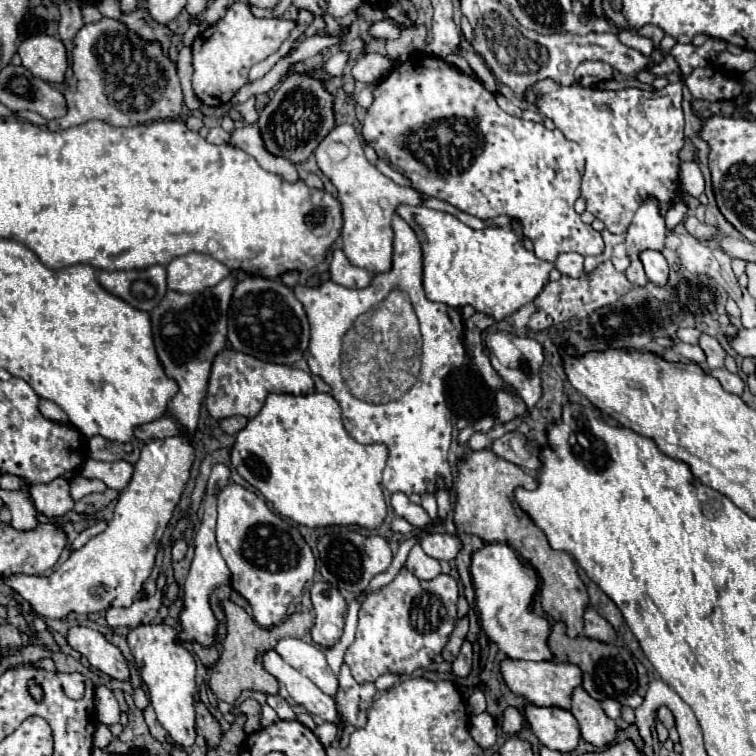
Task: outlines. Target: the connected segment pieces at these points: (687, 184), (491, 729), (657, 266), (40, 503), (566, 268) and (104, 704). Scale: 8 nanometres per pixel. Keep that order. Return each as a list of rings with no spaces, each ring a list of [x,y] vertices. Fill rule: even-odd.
[[[694,161],[680,165],[680,191],[692,197],[698,197],[704,193],[704,177]]]
[[[480,713],[480,715],[472,717],[470,719],[470,735],[480,747],[484,747],[484,749],[492,747],[496,741],[496,727],[494,727],[492,717],[488,713]]]
[[[644,249],[640,253],[640,261],[644,265],[644,271],[648,275],[648,279],[656,285],[664,285],[666,279],[668,279],[668,263],[666,259],[662,257],[660,251],[654,251],[654,249]]]
[[[56,477],[50,483],[38,483],[30,487],[30,495],[38,511],[46,517],[62,517],[74,507],[70,497],[70,479]]]
[[[562,253],[556,259],[556,269],[568,277],[580,277],[584,271],[584,257],[580,253]]]
[[[104,685],[96,687],[94,693],[94,707],[96,707],[96,719],[104,725],[114,725],[120,721],[120,707],[118,701],[114,699],[112,691]]]

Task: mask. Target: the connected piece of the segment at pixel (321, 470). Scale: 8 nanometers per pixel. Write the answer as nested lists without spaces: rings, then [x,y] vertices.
[[[270,393],[260,413],[252,417],[248,425],[236,435],[230,457],[234,469],[252,487],[256,487],[280,515],[290,517],[300,525],[360,525],[364,529],[376,529],[386,517],[380,479],[386,465],[388,449],[382,443],[360,445],[358,441],[354,441],[342,425],[342,415],[336,399],[328,393]]]

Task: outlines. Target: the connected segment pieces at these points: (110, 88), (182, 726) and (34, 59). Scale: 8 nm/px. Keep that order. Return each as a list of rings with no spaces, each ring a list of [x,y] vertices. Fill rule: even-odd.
[[[100,19],[84,25],[74,37],[72,49],[74,83],[66,87],[68,113],[48,123],[50,131],[62,131],[92,119],[106,121],[114,127],[134,127],[156,119],[180,119],[182,89],[178,67],[164,53],[158,41],[142,41],[130,33],[118,19]]]
[[[164,623],[158,625],[138,625],[130,629],[126,637],[130,651],[134,655],[136,667],[140,669],[142,681],[148,687],[150,703],[156,711],[158,721],[170,733],[170,737],[180,745],[188,747],[196,739],[194,729],[194,693],[196,693],[196,659],[178,641],[178,631]]]
[[[34,35],[20,43],[18,55],[22,65],[36,77],[48,83],[62,83],[68,67],[66,49],[60,39],[52,35]]]

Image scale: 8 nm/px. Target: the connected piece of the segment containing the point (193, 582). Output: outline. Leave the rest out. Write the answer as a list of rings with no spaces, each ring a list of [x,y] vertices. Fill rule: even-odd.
[[[206,499],[204,501],[206,509],[204,509],[204,517],[202,517],[202,523],[200,523],[200,529],[196,533],[196,555],[194,555],[194,561],[192,561],[192,567],[190,567],[190,573],[188,573],[188,579],[184,583],[184,599],[182,599],[182,613],[180,613],[180,621],[184,625],[184,631],[180,633],[180,641],[184,639],[190,639],[190,641],[198,641],[202,645],[210,645],[212,643],[212,637],[214,637],[214,631],[218,627],[218,621],[208,605],[208,597],[210,593],[214,591],[214,587],[222,585],[222,583],[228,583],[230,581],[230,571],[218,551],[218,545],[216,545],[216,539],[214,539],[214,515],[216,515],[216,499]]]

